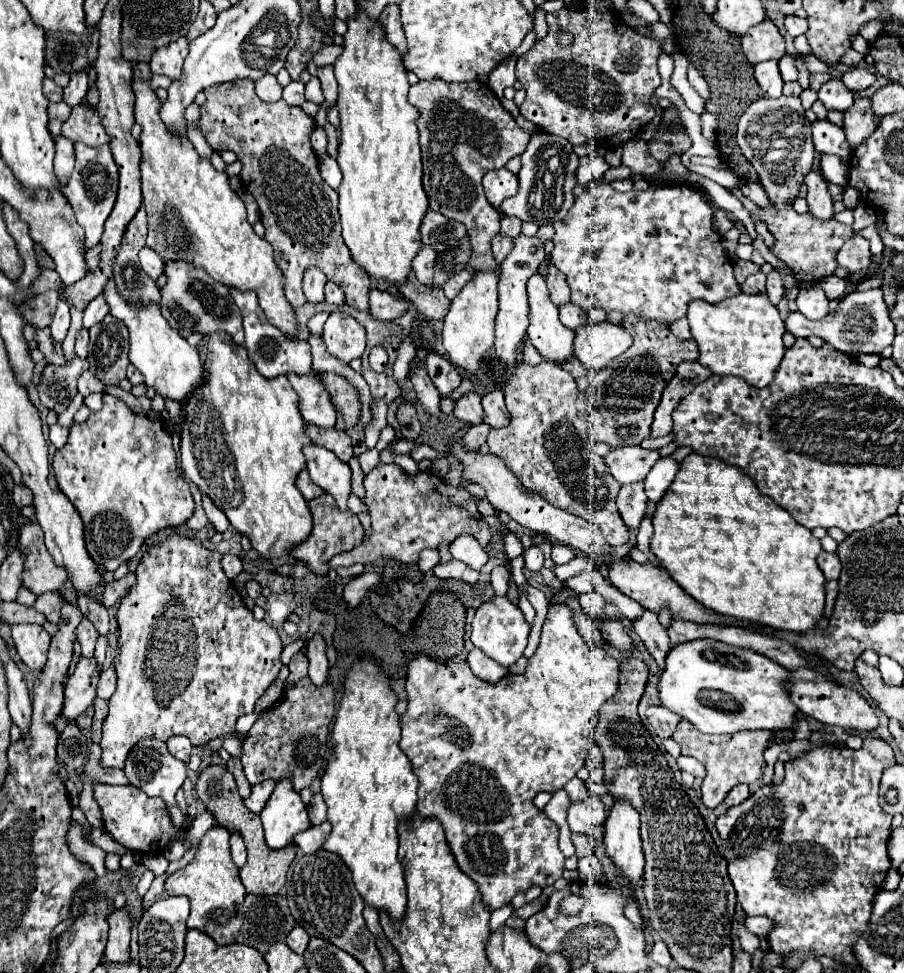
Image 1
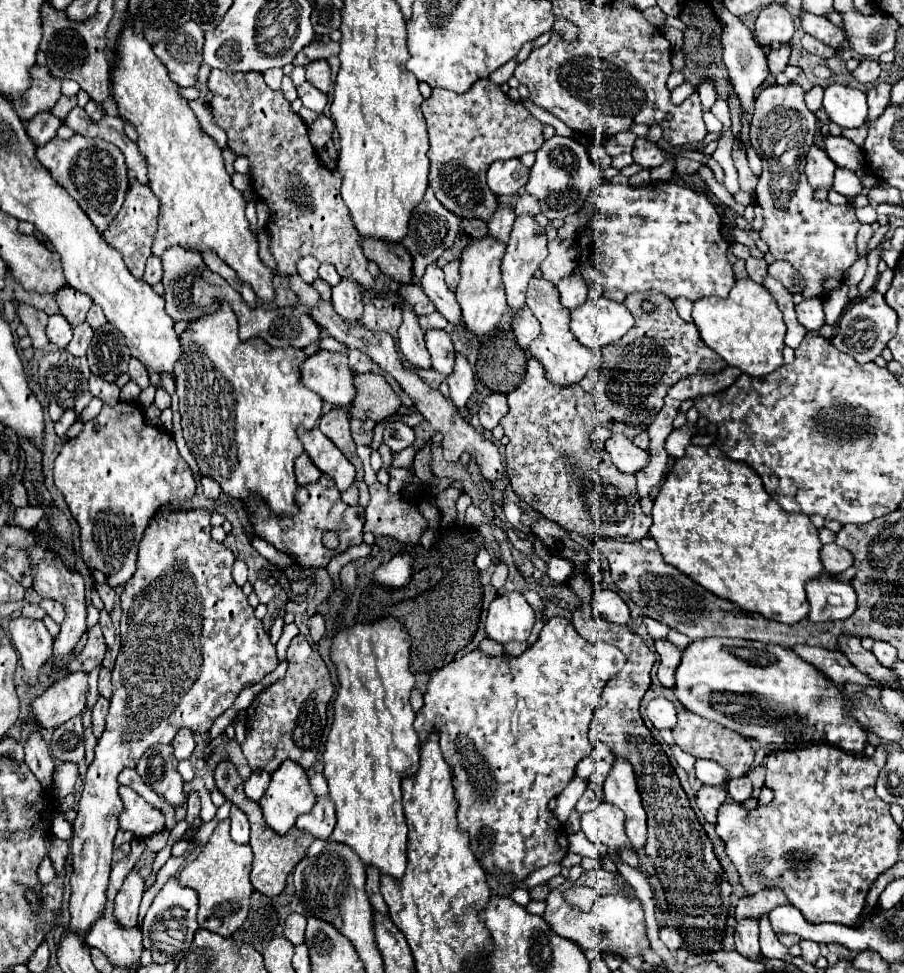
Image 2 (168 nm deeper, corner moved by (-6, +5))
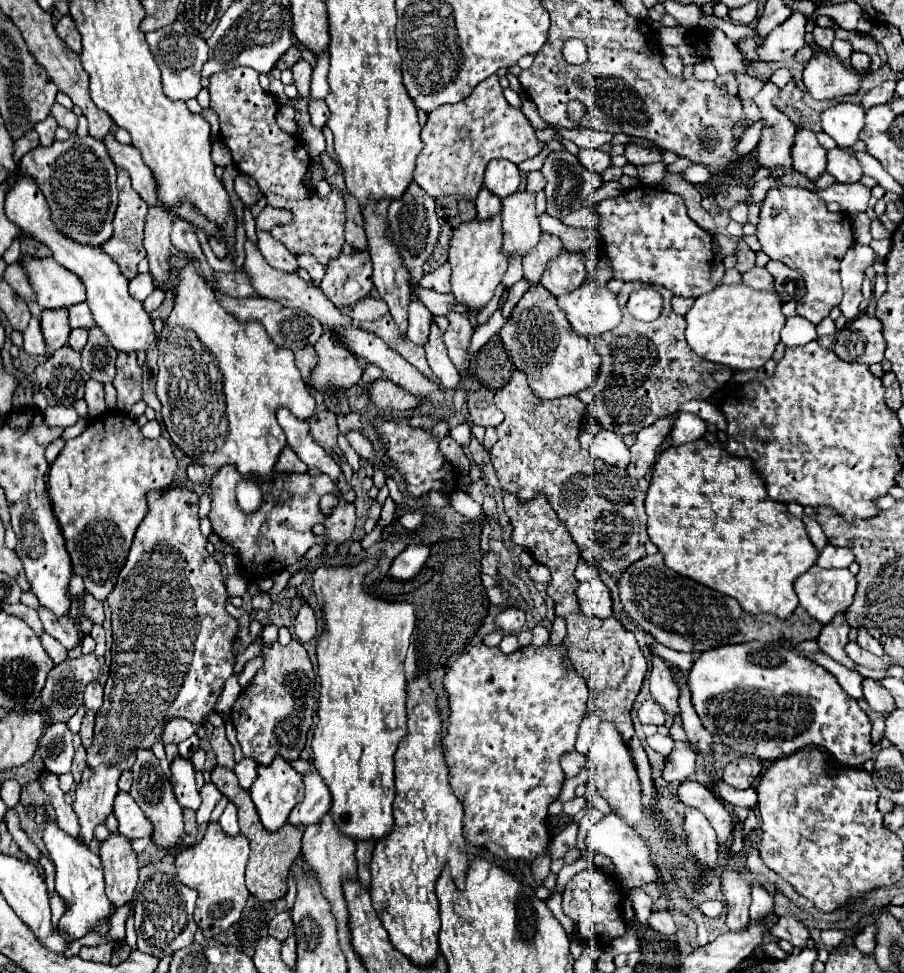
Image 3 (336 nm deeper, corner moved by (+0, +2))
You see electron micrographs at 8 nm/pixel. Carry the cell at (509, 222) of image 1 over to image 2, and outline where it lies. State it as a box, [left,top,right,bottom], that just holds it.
[514,192,540,216]

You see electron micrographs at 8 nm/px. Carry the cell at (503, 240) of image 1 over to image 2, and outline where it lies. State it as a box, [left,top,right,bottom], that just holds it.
[488,206,516,244]

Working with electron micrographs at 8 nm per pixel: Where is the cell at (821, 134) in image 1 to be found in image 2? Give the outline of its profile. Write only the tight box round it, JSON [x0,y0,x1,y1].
[824,136,864,170]

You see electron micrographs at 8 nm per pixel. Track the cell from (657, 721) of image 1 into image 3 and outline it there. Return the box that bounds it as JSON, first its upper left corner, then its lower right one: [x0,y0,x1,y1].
[638,701,666,725]

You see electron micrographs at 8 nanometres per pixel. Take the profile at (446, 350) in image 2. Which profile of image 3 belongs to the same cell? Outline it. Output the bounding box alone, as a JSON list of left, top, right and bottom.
[408,283,432,345]

